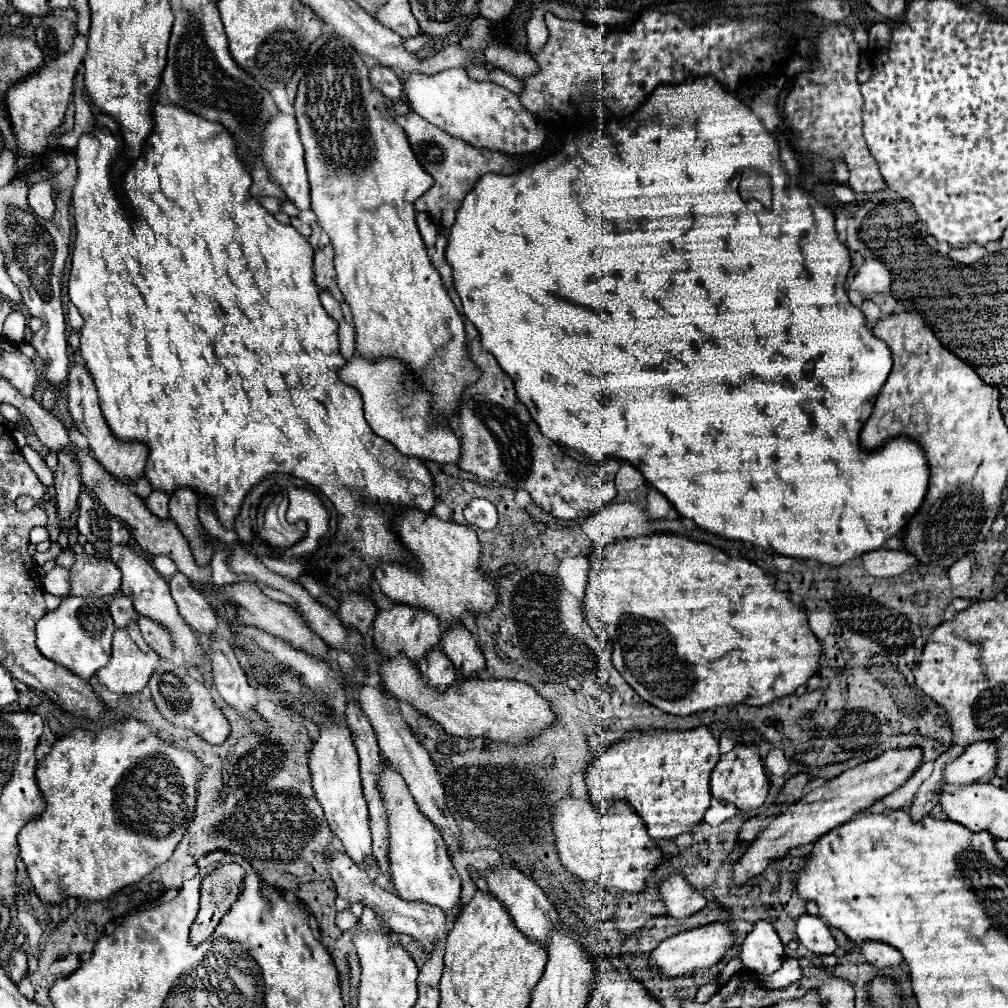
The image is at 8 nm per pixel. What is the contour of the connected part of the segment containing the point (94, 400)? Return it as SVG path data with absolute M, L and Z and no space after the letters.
M75 352L78 356L73 356L70 363L70 371L68 377L68 407L72 413L72 421L76 423L76 427L80 431L84 431L84 435L90 441L90 449L94 451L96 461L100 461L100 465L110 471L114 477L118 479L138 479L144 473L144 465L148 459L148 445L140 443L140 441L118 441L114 437L114 433L110 431L100 405L98 405L98 391L92 379L92 373L88 371L88 367L84 367L84 361L79 352Z

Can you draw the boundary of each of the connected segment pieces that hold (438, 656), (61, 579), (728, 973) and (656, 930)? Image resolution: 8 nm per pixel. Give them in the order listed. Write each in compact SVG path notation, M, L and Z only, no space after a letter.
M436 647L436 651L428 651L424 675L430 685L434 685L438 689L446 689L456 679L456 669L454 669L452 661Z
M54 565L44 577L44 591L52 593L52 595L58 595L58 597L66 597L68 587L70 587L68 569L60 567L60 565Z
M732 957L728 963L726 963L726 967L718 973L718 983L724 983L726 979L730 979L734 973L738 973L738 971L742 971L744 969L744 965L742 965L742 961L738 959L738 957Z
M664 915L652 919L650 923L646 923L644 929L640 929L638 933L634 933L632 937L628 937L622 945L622 955L628 953L644 953L648 955L660 941L664 941L670 935L676 935L678 927L664 927Z

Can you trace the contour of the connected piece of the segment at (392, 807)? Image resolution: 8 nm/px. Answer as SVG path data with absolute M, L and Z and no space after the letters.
M388 763L378 781L378 789L382 791L386 799L388 825L390 825L388 857L390 857L392 883L398 889L398 895L404 901L428 903L428 905L440 907L442 911L452 911L454 907L460 905L462 885L460 885L458 871L450 859L450 853L446 849L442 835L424 815L420 815L412 795L408 793L404 779Z

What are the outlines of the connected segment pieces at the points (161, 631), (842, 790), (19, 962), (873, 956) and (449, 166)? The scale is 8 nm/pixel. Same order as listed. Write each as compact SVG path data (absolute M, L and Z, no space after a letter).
M140 617L138 627L140 627L142 635L144 635L144 641L146 641L162 659L170 659L174 647L172 647L172 635L168 635L168 629L166 629L166 627L160 627L160 623L150 621L148 617Z
M920 747L890 749L866 763L860 763L860 765L844 771L842 775L838 775L834 779L824 781L820 787L816 787L808 795L804 795L800 799L800 803L784 809L774 821L768 823L768 827L764 827L758 833L758 837L750 843L746 853L738 859L732 881L736 885L746 883L750 877L760 875L772 859L786 855L792 847L814 843L816 839L820 839L820 835L824 835L830 829L848 821L854 813L864 811L878 801L884 801L888 795L902 789L908 783L908 779L912 779L912 775L920 769L920 765L922 765Z
M16 947L12 949L10 953L10 959L8 959L8 975L14 983L20 981L22 973L28 969L28 959L26 959L26 953L22 947Z
M864 941L860 947L860 953L866 957L868 963L876 965L876 967L894 967L902 961L902 955L898 949L894 949L888 943L880 943L880 941Z
M410 111L404 117L396 117L396 123L406 131L416 159L420 161L420 165L434 179L434 185L416 201L416 211L428 213L444 235L452 227L460 203L464 201L468 191L472 191L474 183L482 175L486 175L486 173L516 173L516 171L520 171L520 165L518 165L518 161L514 157L508 157L508 155L504 155L500 151L484 151L484 149L478 149L478 147L472 147L472 145L464 143L462 139L450 137L448 133L436 129L426 119L418 117L414 111Z

